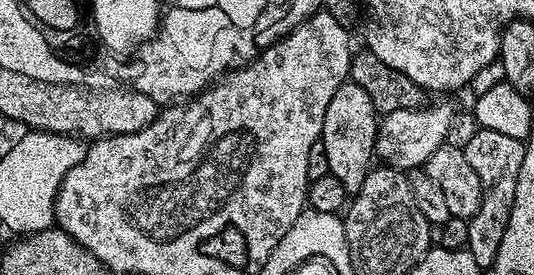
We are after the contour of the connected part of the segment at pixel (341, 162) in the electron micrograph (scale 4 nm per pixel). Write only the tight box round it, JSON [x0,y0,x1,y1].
[319,82,377,194]

